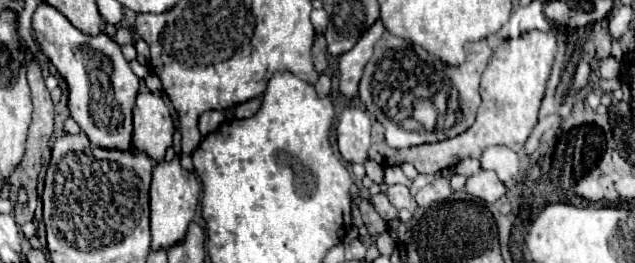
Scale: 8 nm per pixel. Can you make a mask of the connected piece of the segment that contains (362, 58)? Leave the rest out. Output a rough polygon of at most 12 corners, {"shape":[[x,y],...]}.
{"shape":[[377,20],[339,58],[339,92],[357,96],[363,68],[385,32]]}

